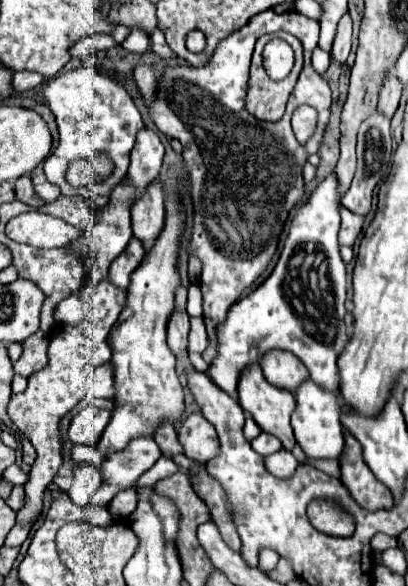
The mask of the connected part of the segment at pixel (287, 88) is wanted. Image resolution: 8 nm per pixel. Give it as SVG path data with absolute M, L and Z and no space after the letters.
M281 33L281 37L279 39L283 39L283 41L287 41L291 47L293 47L295 62L293 69L290 74L285 77L284 80L281 81L273 81L268 78L268 75L265 75L265 70L262 66L262 52L263 47L265 47L265 43L269 41L269 39L273 39L275 35L269 35L269 37L261 37L256 43L253 51L253 63L251 63L250 67L250 75L248 81L248 89L247 89L247 99L245 99L245 109L257 119L257 121L279 121L281 117L283 117L283 113L285 113L285 108L287 105L287 99L289 99L289 95L291 95L291 91L293 91L293 87L295 87L295 81L297 81L297 77L299 77L299 73L303 68L303 47L301 42L289 33Z

